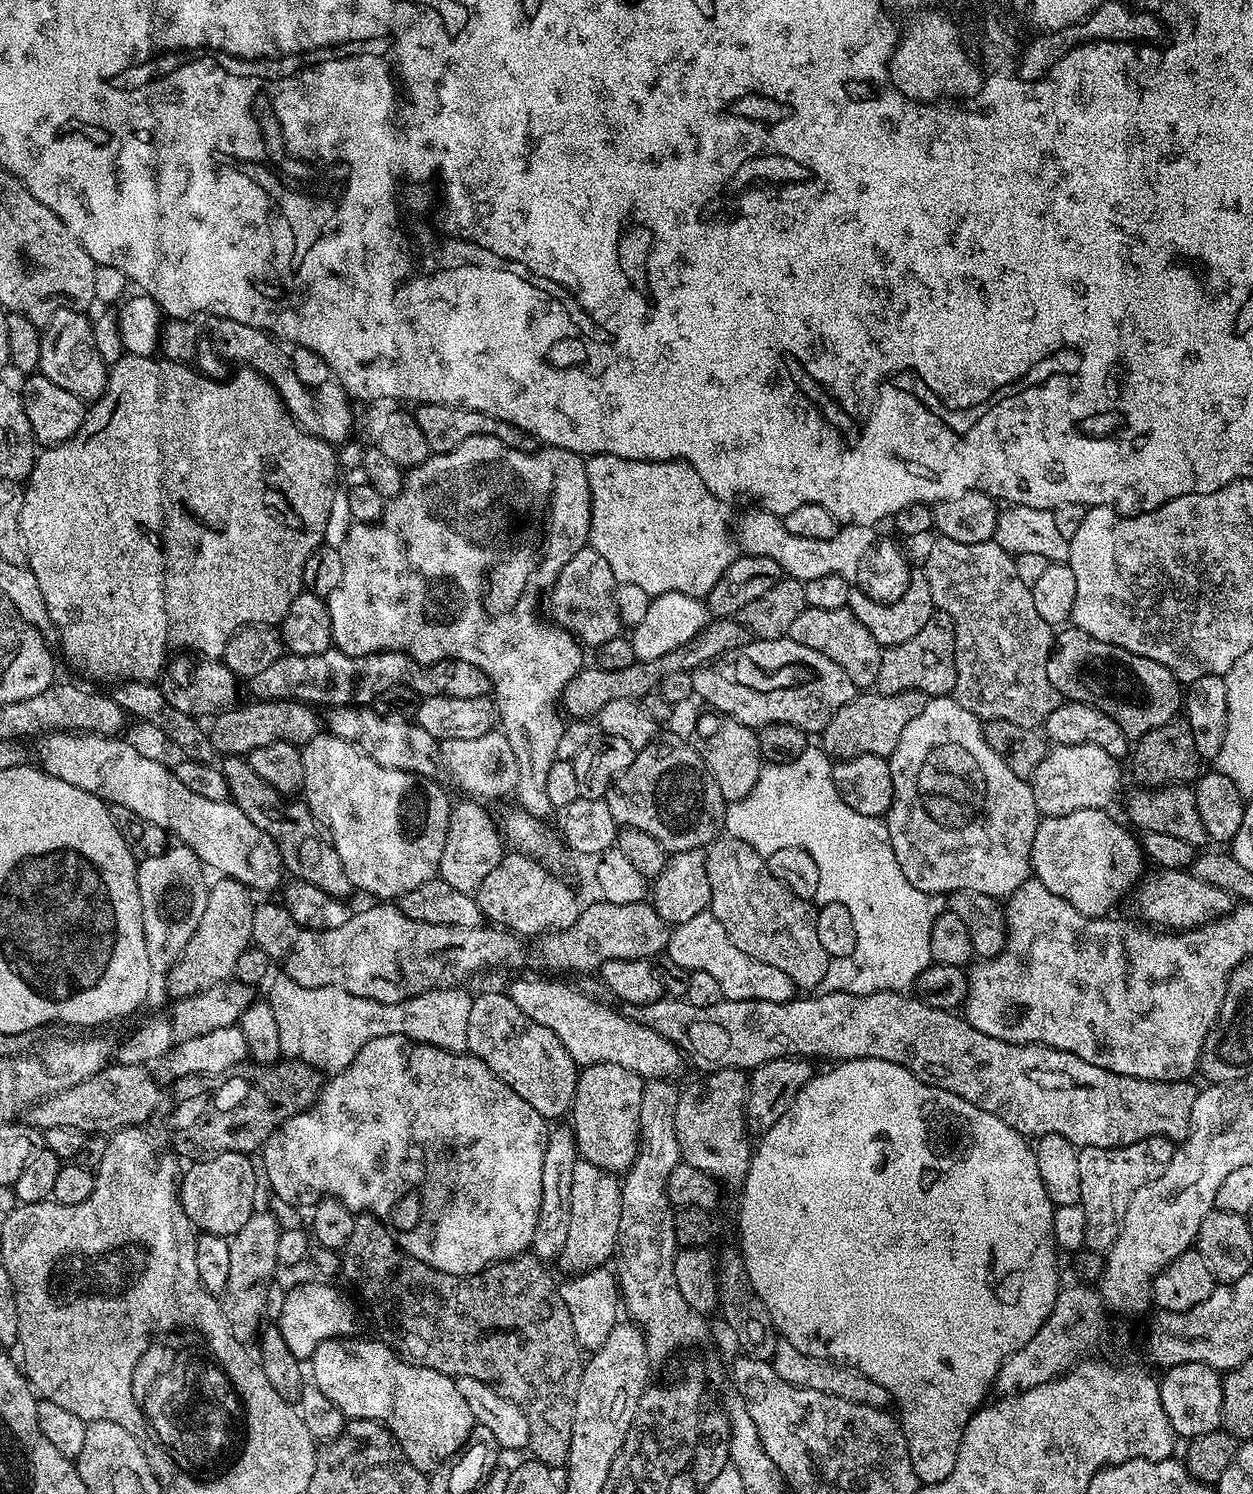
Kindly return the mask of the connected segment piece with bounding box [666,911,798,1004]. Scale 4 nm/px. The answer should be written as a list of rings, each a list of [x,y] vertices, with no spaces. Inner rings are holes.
[[[711,911],[694,914],[690,922],[675,925],[672,928],[672,937],[668,940],[666,954],[689,973],[705,972],[712,975],[718,986],[722,986],[725,1000],[761,1000],[784,1004],[798,992],[790,974],[782,974],[778,966],[766,966],[766,962],[758,962],[750,958],[750,954],[738,950],[738,946],[730,942],[722,922],[718,922]]]

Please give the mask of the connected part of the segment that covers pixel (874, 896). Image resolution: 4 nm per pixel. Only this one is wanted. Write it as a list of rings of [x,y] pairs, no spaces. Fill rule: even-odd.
[[[815,746],[807,747],[804,753],[798,755],[798,758],[794,758],[793,761],[786,762],[785,764],[765,763],[758,774],[758,782],[754,782],[754,790],[750,790],[750,794],[746,794],[746,798],[733,800],[725,807],[722,828],[731,839],[746,842],[759,856],[765,858],[770,854],[774,854],[774,850],[785,848],[786,846],[794,846],[795,848],[806,850],[806,854],[810,854],[810,858],[814,858],[815,864],[818,865],[818,878],[820,879],[818,890],[814,897],[815,903],[822,905],[838,902],[842,906],[846,906],[846,910],[850,910],[850,918],[854,918],[854,930],[856,931],[856,945],[849,956],[841,960],[829,959],[826,978],[822,978],[819,991],[845,992],[855,996],[865,996],[866,994],[874,994],[883,988],[896,988],[905,983],[905,976],[916,967],[921,959],[923,934],[926,930],[927,920],[932,914],[932,909],[937,907],[938,900],[929,889],[915,888],[910,882],[906,882],[901,878],[898,870],[894,868],[894,862],[890,860],[890,854],[886,850],[886,838],[882,834],[882,822],[877,817],[858,814],[858,810],[850,810],[850,806],[846,806],[846,802],[842,802],[842,798],[832,781],[832,765],[833,761],[828,753],[820,746],[816,746],[816,748]]]

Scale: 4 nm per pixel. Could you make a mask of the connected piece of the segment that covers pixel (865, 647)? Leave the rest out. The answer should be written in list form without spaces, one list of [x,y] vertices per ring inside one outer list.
[[[848,607],[838,610],[804,608],[802,614],[798,614],[798,618],[794,618],[794,623],[790,625],[787,639],[802,642],[802,646],[810,646],[810,650],[818,650],[818,654],[826,654],[830,662],[838,662],[846,678],[850,678],[850,682],[854,682],[857,689],[868,690],[875,685],[878,678],[881,641],[872,637],[870,630],[866,630],[866,626],[862,626],[862,622],[854,618]]]

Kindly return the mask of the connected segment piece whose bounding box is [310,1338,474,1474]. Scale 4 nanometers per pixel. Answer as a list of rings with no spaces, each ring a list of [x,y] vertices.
[[[337,1338],[322,1342],[310,1358],[311,1383],[348,1420],[375,1420],[396,1439],[419,1472],[431,1474],[463,1449],[474,1427],[470,1406],[458,1394],[453,1377],[400,1359],[379,1338]]]

